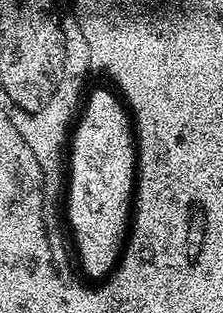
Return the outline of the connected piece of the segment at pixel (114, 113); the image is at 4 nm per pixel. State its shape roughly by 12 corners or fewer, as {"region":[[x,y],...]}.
{"region":[[98,89],[68,145],[73,248],[118,264],[136,196],[127,106]]}

